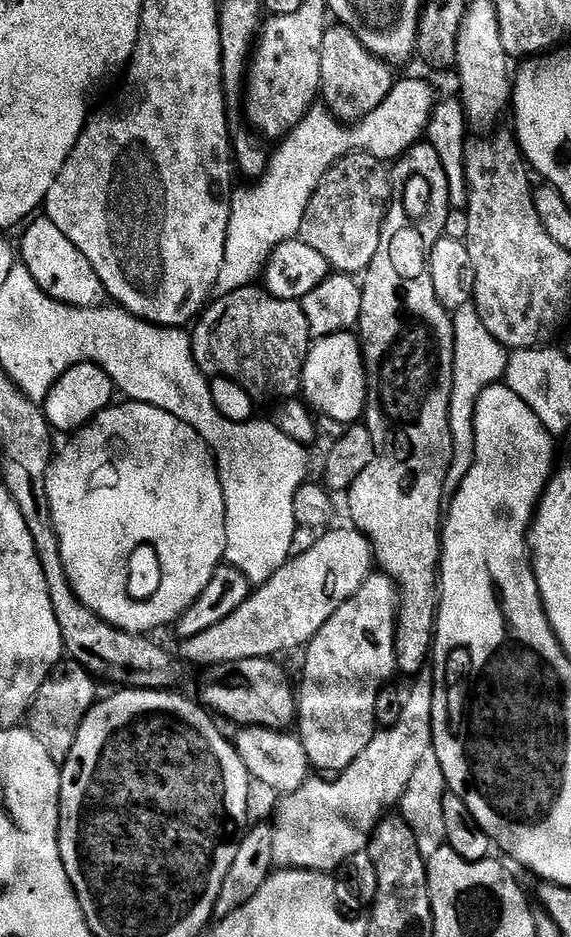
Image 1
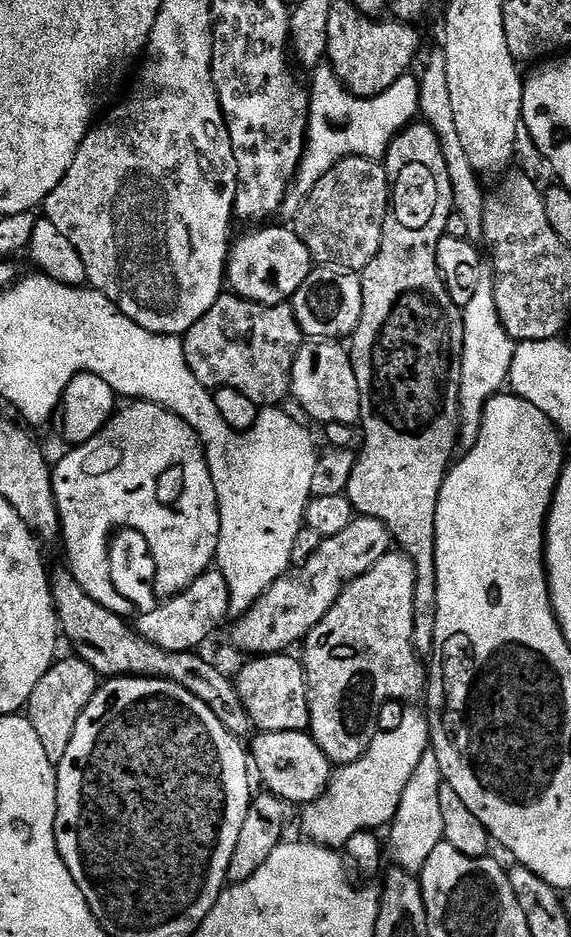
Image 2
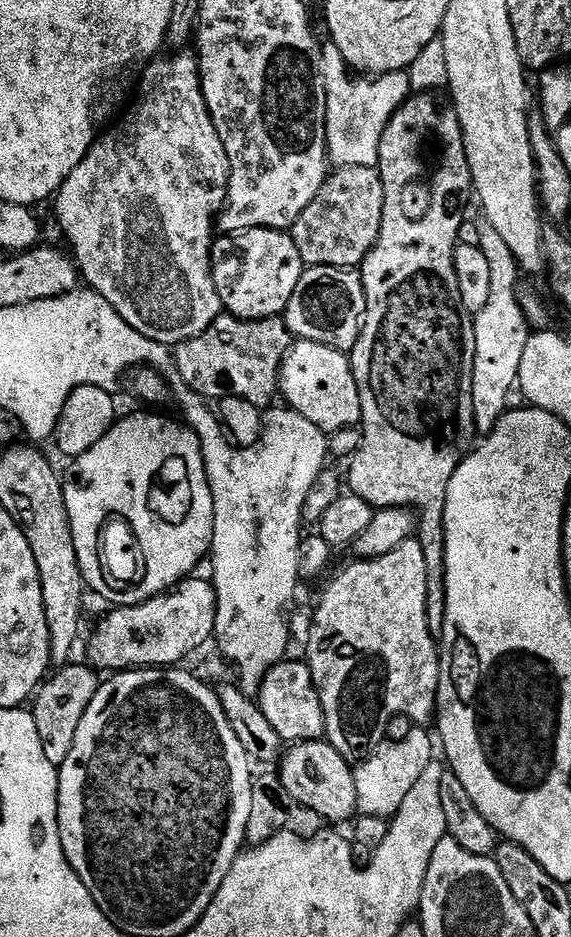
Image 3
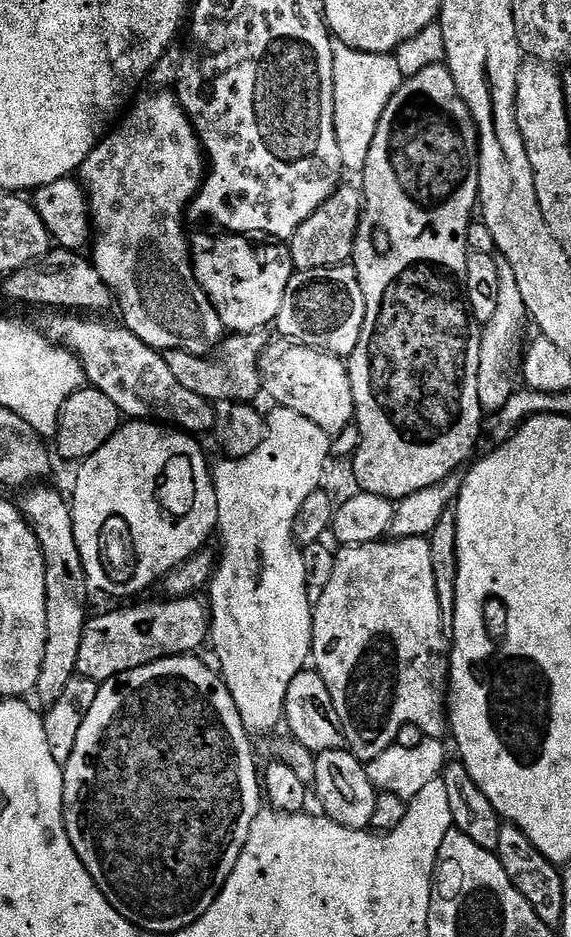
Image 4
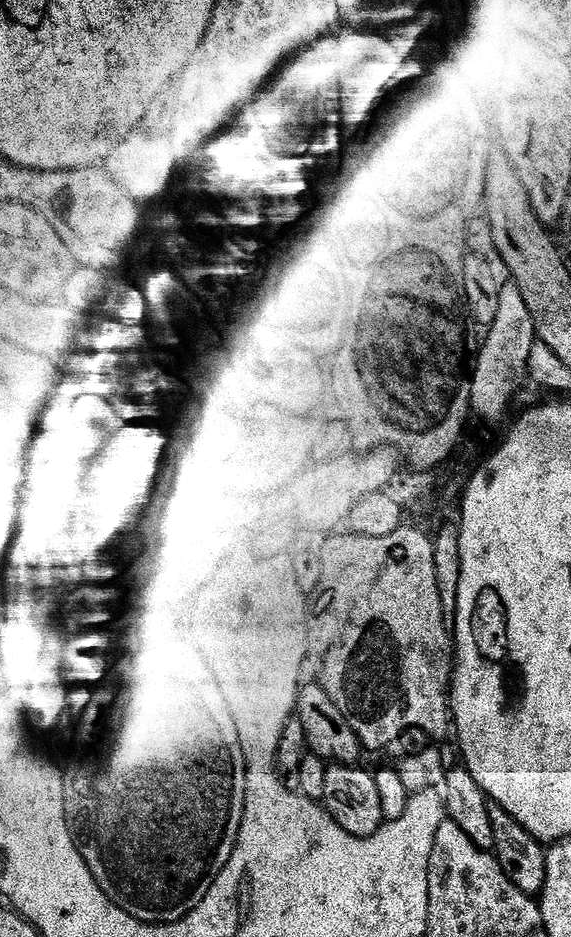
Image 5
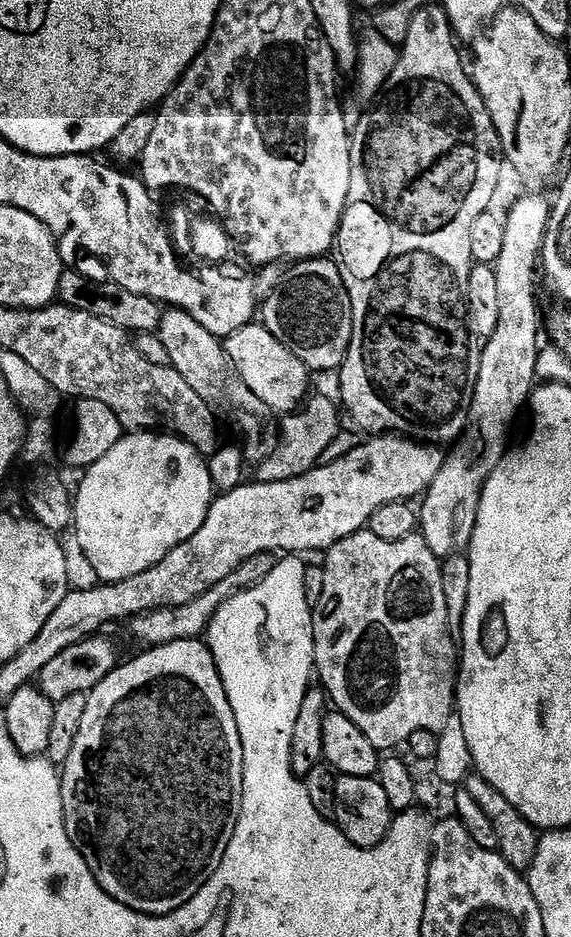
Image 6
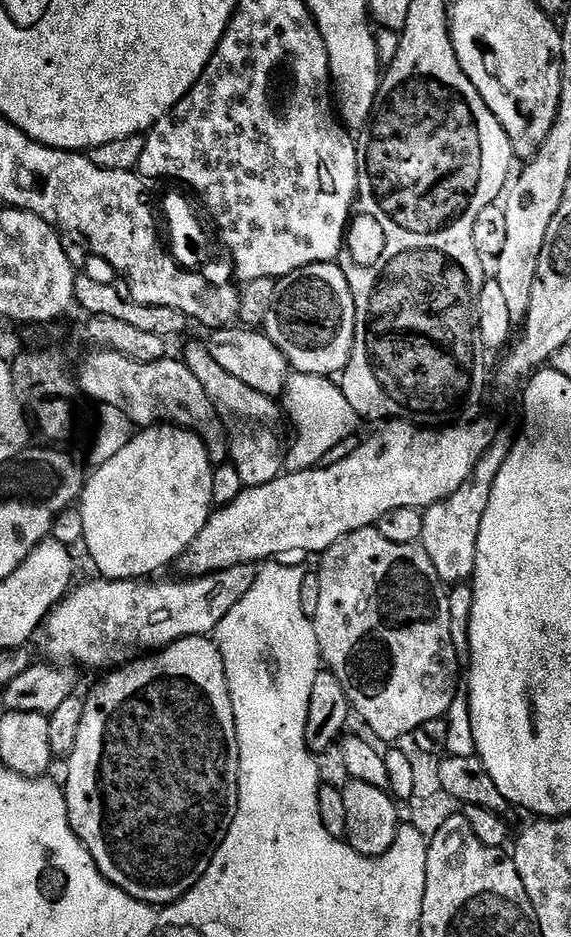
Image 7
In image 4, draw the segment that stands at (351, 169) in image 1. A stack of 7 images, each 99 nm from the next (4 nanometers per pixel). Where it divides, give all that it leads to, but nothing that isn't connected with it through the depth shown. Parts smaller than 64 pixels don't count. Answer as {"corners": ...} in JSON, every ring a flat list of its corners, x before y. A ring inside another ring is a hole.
{"corners":[[340,185,289,239,293,267,297,271,341,267,351,261,356,233,363,215,363,193,359,187]]}

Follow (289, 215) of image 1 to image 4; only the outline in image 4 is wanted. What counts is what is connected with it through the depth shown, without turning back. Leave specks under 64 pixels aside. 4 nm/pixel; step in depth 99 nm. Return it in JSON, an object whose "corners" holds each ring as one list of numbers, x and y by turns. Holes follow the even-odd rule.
{"corners":[[335,38,330,42,330,50,334,54,334,130,338,150,342,150,345,169,360,174,366,166,366,154,370,154,370,142,374,142,382,110,386,110,390,98,394,98,406,78,398,70,395,55,387,52,363,52]]}

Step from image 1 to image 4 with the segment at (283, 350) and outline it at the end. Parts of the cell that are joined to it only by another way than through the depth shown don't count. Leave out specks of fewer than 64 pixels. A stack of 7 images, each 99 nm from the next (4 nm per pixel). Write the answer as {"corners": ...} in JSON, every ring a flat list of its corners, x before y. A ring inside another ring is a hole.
{"corners":[[263,331,233,333,225,337,217,347,215,354,207,357,191,355,186,351,172,350,164,354,174,378,186,390,193,391,204,400,214,404,218,402,253,403,263,391,260,376,260,354,268,345,268,338]]}

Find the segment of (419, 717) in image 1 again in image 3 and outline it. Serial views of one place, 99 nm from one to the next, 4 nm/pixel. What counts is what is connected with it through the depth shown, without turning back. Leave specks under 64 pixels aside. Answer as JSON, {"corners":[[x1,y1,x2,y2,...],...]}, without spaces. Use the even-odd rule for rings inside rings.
{"corners":[[420,726,413,727,412,732,402,742,386,740,355,769,355,784,359,802,357,809,365,816,382,816,390,818,401,808,402,802,408,800,410,790,424,776,426,766,434,758,436,748,434,740,424,733]]}

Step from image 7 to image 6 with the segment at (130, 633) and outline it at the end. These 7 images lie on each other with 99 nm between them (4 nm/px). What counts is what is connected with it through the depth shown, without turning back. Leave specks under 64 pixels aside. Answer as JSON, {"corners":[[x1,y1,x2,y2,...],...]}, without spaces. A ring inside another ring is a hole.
{"corners":[[275,549,259,552,240,564,226,578,222,578,222,582,218,582,210,590,206,590,201,596,194,598,190,602,179,604,176,608,157,608,154,612,145,612,144,615,135,617,131,621,132,632,138,639,145,640,145,645,148,646,203,637,208,631,208,624,212,621,218,609,230,597,236,596,245,588,252,588,263,578,272,575,272,572,280,566,281,559,281,555]]}

